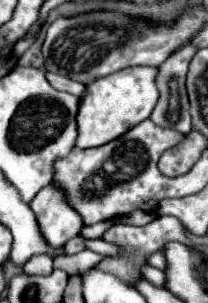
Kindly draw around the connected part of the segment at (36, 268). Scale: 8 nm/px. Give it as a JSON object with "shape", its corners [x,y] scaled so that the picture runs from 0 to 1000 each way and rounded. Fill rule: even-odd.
{"shape":[[[168,842],[111,875],[111,894],[130,908],[236,908],[255,894],[255,855],[226,842]]]}

